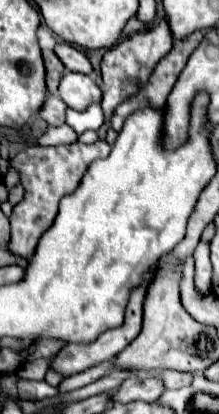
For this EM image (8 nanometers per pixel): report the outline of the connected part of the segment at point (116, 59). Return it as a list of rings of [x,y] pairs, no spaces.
[[[164,18],[160,24],[152,26],[146,32],[134,32],[132,36],[122,38],[116,46],[112,46],[100,64],[100,72],[102,72],[102,110],[106,116],[106,124],[100,128],[100,138],[104,140],[106,130],[110,128],[108,118],[114,112],[114,108],[118,106],[118,102],[122,102],[122,98],[128,98],[130,94],[138,92],[138,86],[142,86],[142,82],[146,82],[146,74],[150,74],[150,70],[154,70],[154,66],[160,62],[162,56],[166,56],[172,50],[174,38],[170,34],[170,26],[168,20]]]

